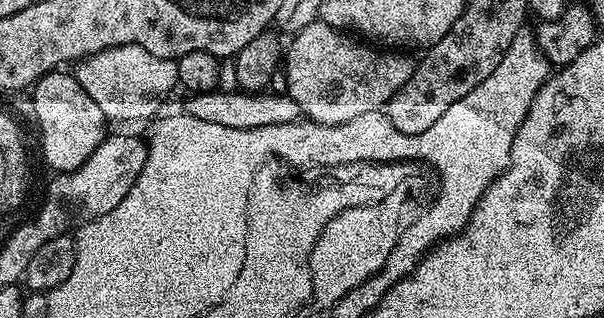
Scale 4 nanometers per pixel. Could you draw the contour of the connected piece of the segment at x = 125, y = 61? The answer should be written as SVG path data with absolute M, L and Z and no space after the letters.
M137 44L107 48L79 61L74 75L109 121L132 122L150 117L158 106L157 98L179 85L176 60L158 58Z

